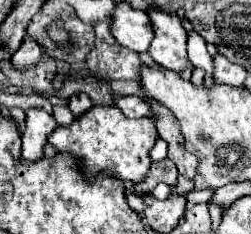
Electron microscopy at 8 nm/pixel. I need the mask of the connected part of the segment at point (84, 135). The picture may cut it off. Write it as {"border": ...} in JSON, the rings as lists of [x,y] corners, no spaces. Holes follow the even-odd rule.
{"border":[[[95,105],[81,117],[75,117],[75,121],[69,127],[57,127],[49,135],[49,143],[57,151],[75,153],[77,157],[81,157],[83,171],[89,177],[95,177],[97,173],[103,171],[103,167],[109,167],[117,179],[141,183],[145,179],[145,173],[149,173],[149,165],[151,165],[149,151],[155,145],[157,137],[159,135],[157,135],[153,119],[147,119],[147,117],[125,119],[121,109],[115,105]],[[117,139],[121,141],[119,145],[117,145]]]}

